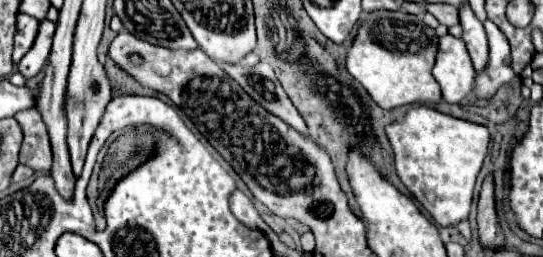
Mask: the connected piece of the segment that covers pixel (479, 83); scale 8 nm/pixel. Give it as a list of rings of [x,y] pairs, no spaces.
[[[485,20],[483,24],[489,40],[489,62],[485,70],[475,76],[475,96],[489,100],[503,84],[507,84],[515,76],[515,72],[511,70],[509,42],[505,40],[505,34],[495,28],[491,20]]]

